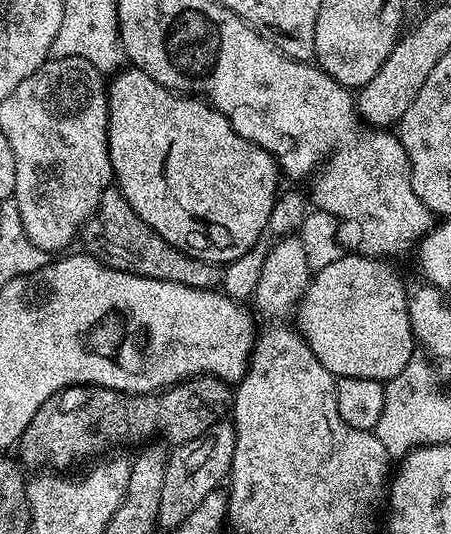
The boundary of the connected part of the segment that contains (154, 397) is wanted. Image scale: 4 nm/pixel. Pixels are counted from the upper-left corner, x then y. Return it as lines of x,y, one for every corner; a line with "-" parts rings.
204,375
186,379
159,393
144,395
144,401
142,395
130,395
130,401
124,404
113,395
114,392
105,387
87,385
54,393
54,397
34,413
30,425
26,425
18,444
19,462
25,468
66,469
72,459
94,454
100,439
104,443
120,443
125,439
128,443
144,445
153,437
165,435
160,437
172,445
194,441
194,437
202,437
210,425
221,422
229,414
234,391
224,380

